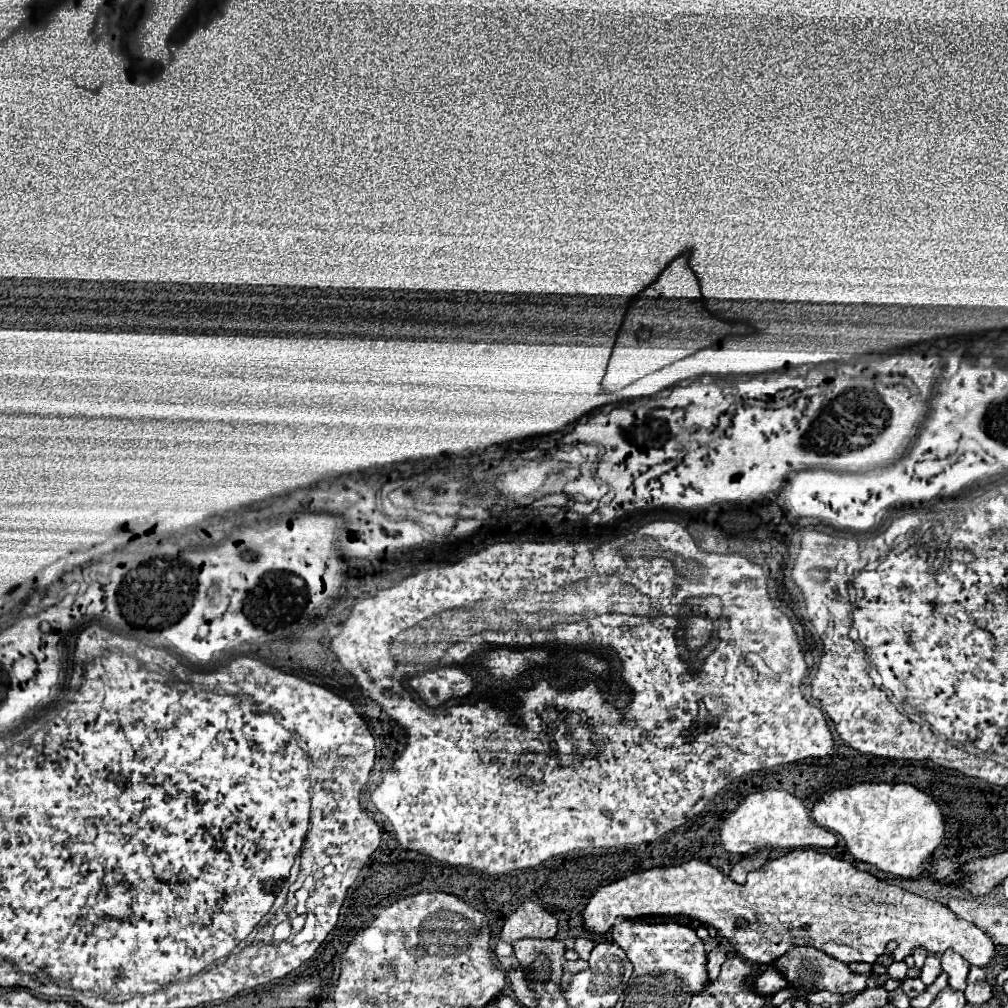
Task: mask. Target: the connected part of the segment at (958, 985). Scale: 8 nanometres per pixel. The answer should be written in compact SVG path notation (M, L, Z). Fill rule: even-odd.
M945 950L945 954L941 956L941 964L943 964L943 970L949 974L951 988L965 990L969 962L965 962L965 958L961 958L959 954L953 954L953 950Z

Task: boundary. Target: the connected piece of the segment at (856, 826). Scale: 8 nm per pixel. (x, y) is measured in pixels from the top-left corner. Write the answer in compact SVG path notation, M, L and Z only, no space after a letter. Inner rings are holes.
M857 784L825 794L811 812L813 820L839 832L855 860L869 862L901 878L917 878L931 866L931 854L945 840L941 804L911 784Z

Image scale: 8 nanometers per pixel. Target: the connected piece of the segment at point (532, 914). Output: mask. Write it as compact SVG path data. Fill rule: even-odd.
M527 900L507 918L501 930L501 940L507 944L515 944L521 938L555 938L555 934L555 916L539 904Z

